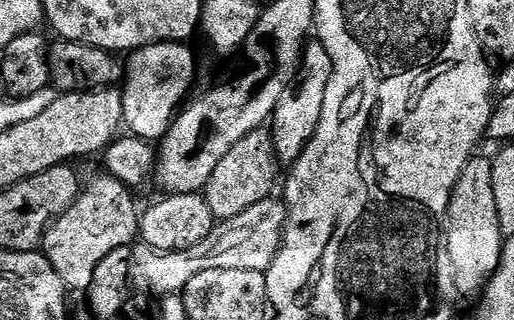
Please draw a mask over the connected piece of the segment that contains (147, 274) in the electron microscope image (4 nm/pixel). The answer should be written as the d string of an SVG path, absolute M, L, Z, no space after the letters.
M275 199L257 202L257 206L241 210L237 218L216 223L211 232L197 242L197 246L189 246L185 250L162 252L148 244L136 243L130 249L131 264L140 282L156 298L162 298L182 293L183 288L189 286L189 281L197 278L197 274L205 274L205 270L257 270L266 273L279 252L279 245L283 243L283 227L289 211L282 199Z

